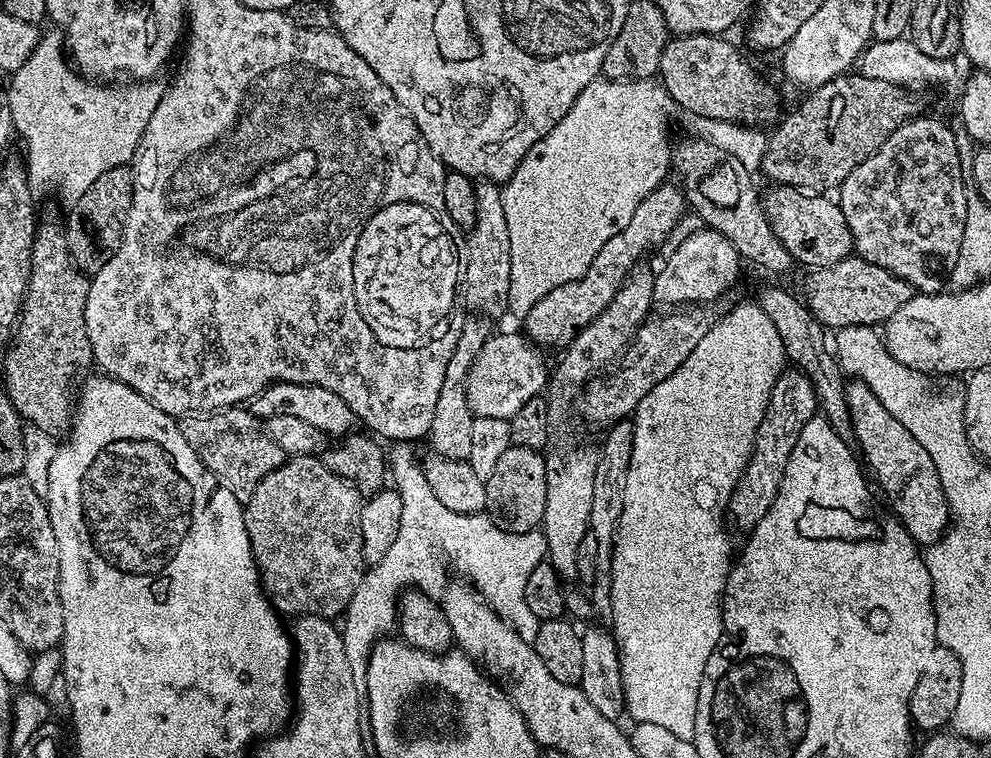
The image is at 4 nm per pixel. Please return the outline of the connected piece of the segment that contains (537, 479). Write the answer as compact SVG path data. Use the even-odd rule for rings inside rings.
M517 448L506 450L502 458L498 458L498 466L494 466L494 474L484 481L487 511L491 513L497 524L508 532L522 534L535 532L543 525L546 510L546 470L545 457L534 448Z

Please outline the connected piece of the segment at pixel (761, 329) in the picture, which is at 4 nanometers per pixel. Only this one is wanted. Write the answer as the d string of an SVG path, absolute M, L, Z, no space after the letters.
M756 302L740 304L733 312L728 312L725 316L721 315L715 326L702 338L702 341L694 346L694 350L696 356L692 356L692 360L686 358L688 368L678 366L678 370L674 370L674 374L670 374L665 380L658 382L658 386L654 386L650 390L650 394L646 394L646 398L642 398L638 402L636 411L630 420L633 424L633 452L629 462L629 472L626 474L622 516L620 525L617 526L616 543L613 546L610 607L610 615L612 614L610 632L619 648L621 678L625 694L624 706L627 715L632 715L636 724L655 722L657 726L671 730L677 738L690 741L694 738L698 690L704 677L706 662L710 662L710 654L720 645L720 636L724 633L722 601L728 575L734 563L732 540L724 533L724 516L726 518L726 509L729 507L731 494L751 456L755 431L758 430L758 424L762 421L774 382L786 368L782 338L778 338L778 330L775 329L774 322L770 322L770 314L762 311L759 303Z

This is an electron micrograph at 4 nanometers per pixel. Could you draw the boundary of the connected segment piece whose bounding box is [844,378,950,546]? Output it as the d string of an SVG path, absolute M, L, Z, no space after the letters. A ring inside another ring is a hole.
M855 378L849 379L844 385L844 394L859 455L870 476L872 471L871 479L880 483L888 499L887 507L917 544L932 544L950 527L948 503L938 470L934 470L934 458L930 458L930 454L926 454L926 446L922 446L922 442L918 442L918 438L914 438L914 434L910 434L910 430L906 430L906 426L902 426L902 422L898 422L886 406L882 406L882 402L878 402L868 384Z

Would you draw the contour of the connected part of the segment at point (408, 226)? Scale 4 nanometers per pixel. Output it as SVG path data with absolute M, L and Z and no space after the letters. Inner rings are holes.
M392 203L375 212L359 235L352 259L359 313L383 345L412 349L450 312L462 268L449 234L432 209L418 203Z

